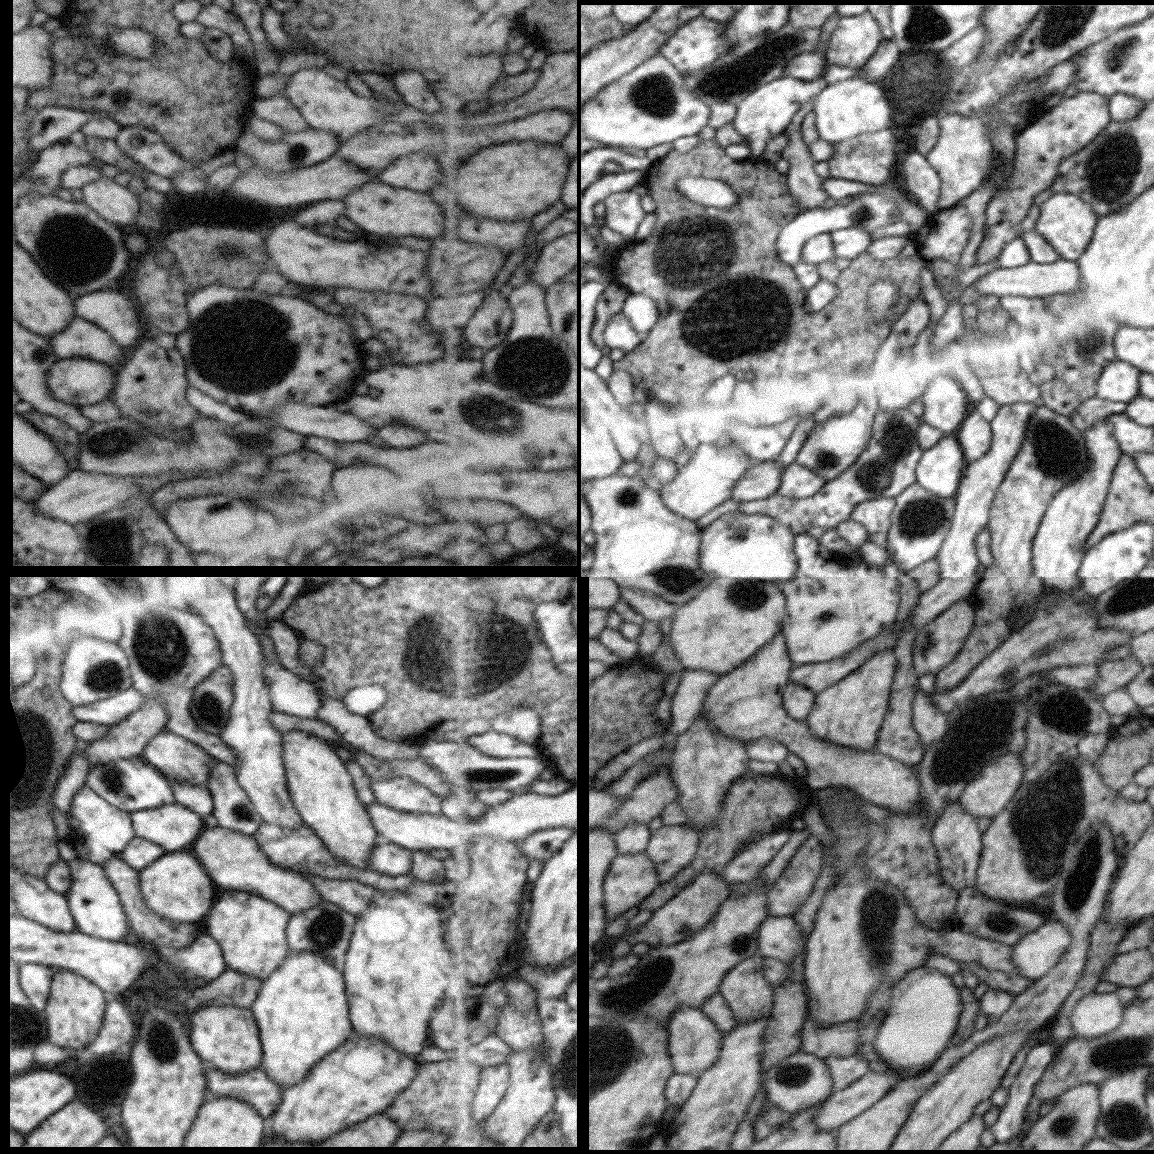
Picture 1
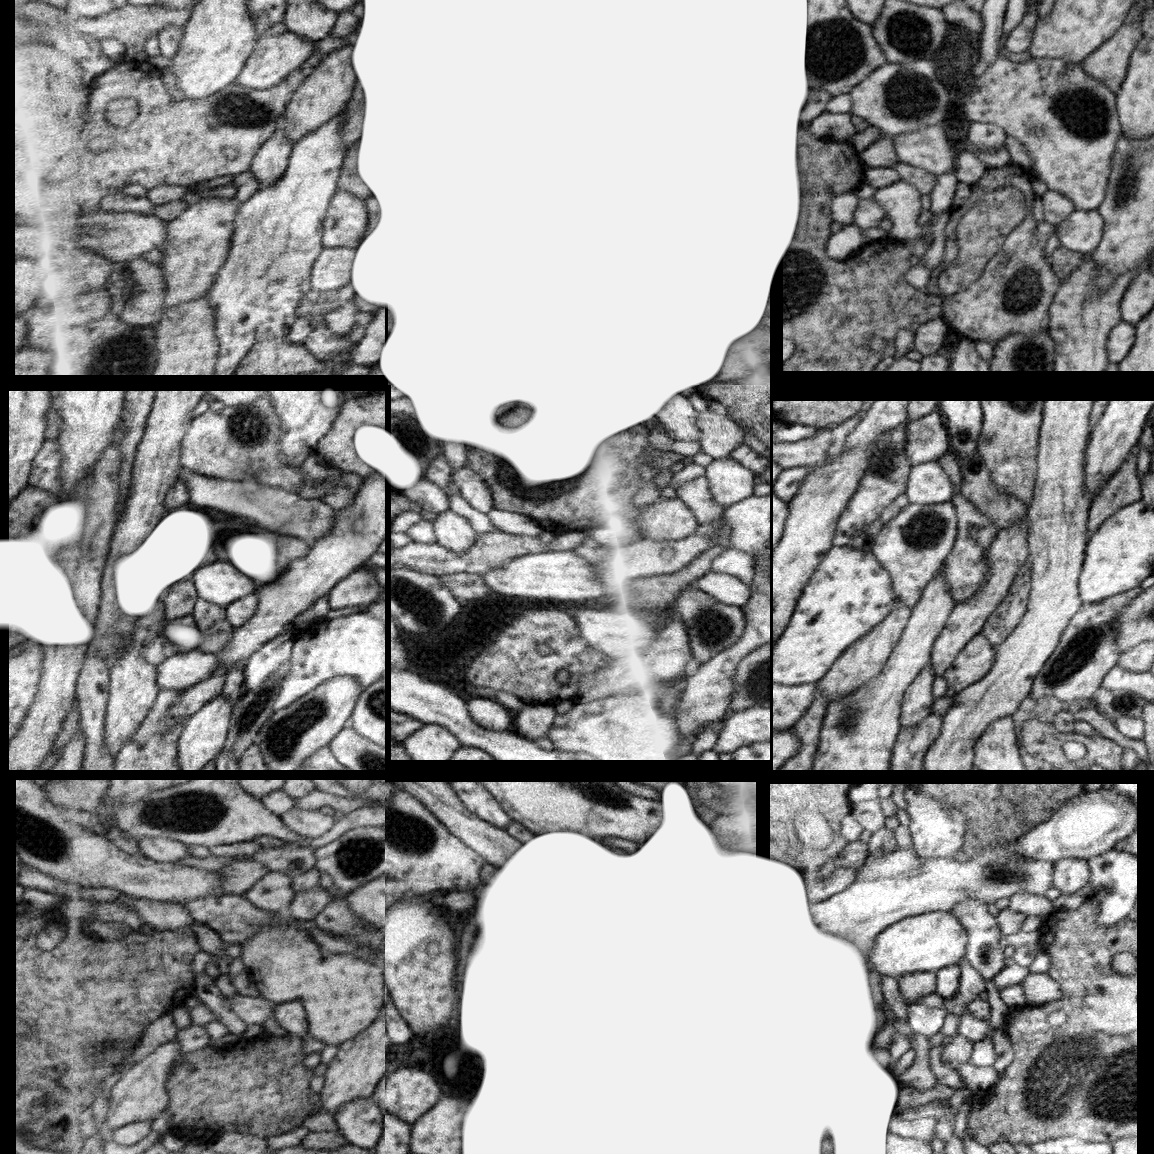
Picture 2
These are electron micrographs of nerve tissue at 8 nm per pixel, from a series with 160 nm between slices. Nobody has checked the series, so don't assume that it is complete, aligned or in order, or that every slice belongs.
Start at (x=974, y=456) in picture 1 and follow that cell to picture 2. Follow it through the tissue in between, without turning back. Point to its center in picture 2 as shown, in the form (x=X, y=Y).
(x=962, y=405)

